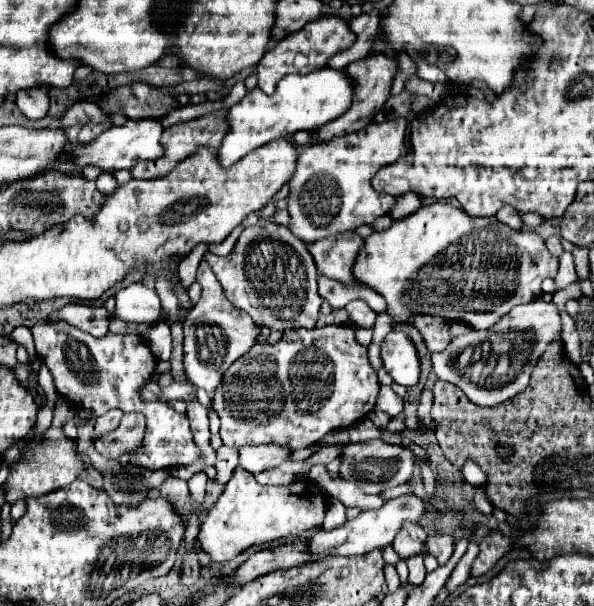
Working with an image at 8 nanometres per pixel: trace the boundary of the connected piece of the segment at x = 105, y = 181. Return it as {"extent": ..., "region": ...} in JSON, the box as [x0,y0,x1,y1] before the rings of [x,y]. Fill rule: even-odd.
{"extent":[97,175,117,195],"region":[[[99,175],[97,177],[97,189],[103,193],[103,195],[111,195],[115,189],[117,189],[117,181],[113,175]]]}

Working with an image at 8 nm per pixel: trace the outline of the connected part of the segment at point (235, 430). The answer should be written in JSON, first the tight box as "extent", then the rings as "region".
{"extent":[213,327,379,449],"region":[[[321,327],[321,329],[291,329],[275,345],[257,343],[239,357],[223,375],[223,383],[215,389],[213,409],[221,419],[223,445],[283,445],[305,449],[317,443],[333,429],[347,429],[363,419],[375,407],[379,393],[377,373],[371,369],[367,349],[355,341],[351,327]]]}

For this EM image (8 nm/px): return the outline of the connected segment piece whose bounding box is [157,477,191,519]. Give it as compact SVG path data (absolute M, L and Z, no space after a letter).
M169 477L161 487L157 487L161 491L159 497L171 499L171 503L175 503L175 507L179 509L179 513L187 519L191 513L191 495L187 489L187 481L177 479L177 477Z

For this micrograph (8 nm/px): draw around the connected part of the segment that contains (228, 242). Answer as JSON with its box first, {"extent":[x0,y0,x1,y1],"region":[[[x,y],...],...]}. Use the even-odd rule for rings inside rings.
{"extent":[207,225,243,255],"region":[[[239,225],[223,243],[219,243],[219,245],[209,245],[207,253],[213,253],[213,255],[227,255],[227,253],[231,253],[231,249],[233,249],[233,245],[235,245],[235,241],[237,241],[237,237],[239,237],[241,231],[243,231],[243,225]]]}

